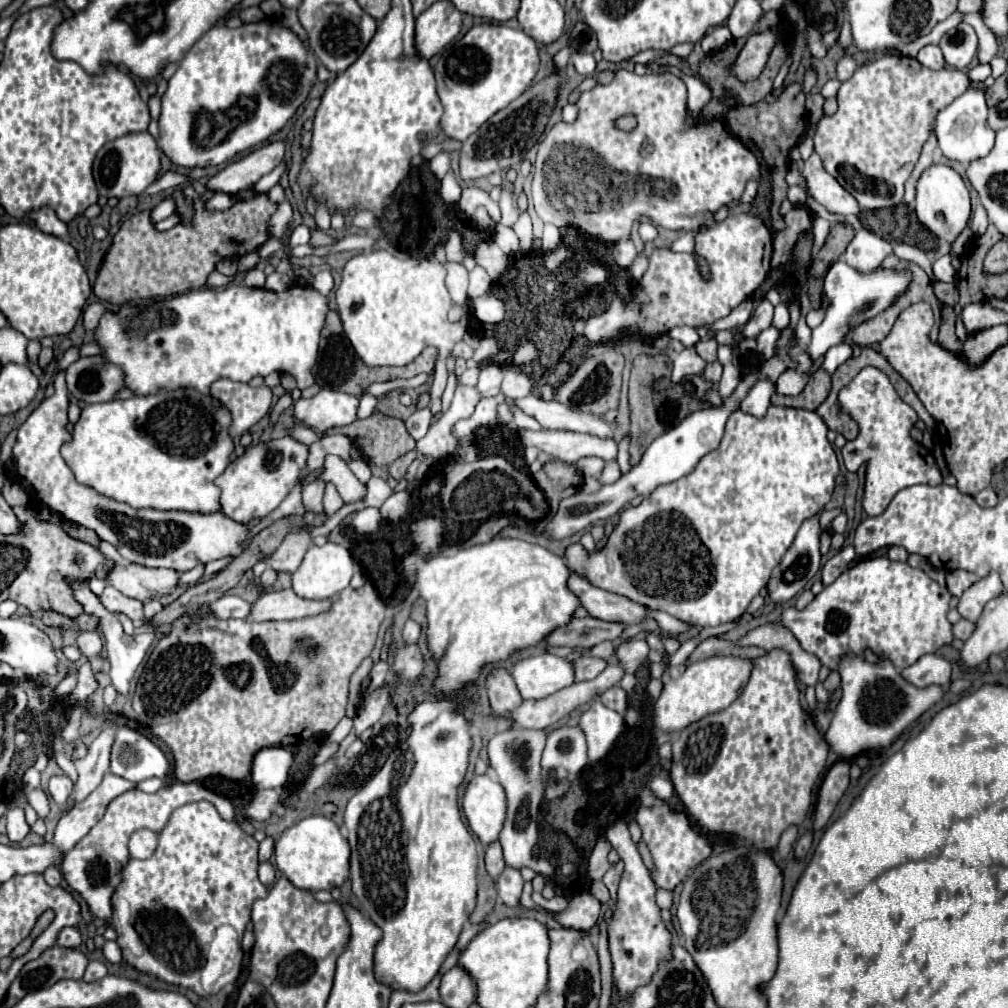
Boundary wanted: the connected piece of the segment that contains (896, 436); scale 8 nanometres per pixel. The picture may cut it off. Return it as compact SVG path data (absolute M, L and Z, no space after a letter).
M865 367L863 371L859 371L859 375L841 389L839 405L859 423L859 437L855 441L847 441L841 453L849 471L859 469L859 465L867 463L863 509L869 517L879 517L887 509L891 499L905 487L919 483L943 483L931 451L925 449L921 443L913 441L909 435L911 427L917 423L917 413L901 401L883 371L875 367Z

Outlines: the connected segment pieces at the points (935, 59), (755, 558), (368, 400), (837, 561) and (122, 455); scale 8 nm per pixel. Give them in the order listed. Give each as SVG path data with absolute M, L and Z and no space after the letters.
M925 45L919 55L917 55L917 61L929 69L943 69L945 67L945 61L943 61L943 55L941 55L941 49L937 45Z
M771 405L769 411L767 411L767 415L763 419L753 417L753 415L747 415L743 411L735 411L729 417L729 421L727 421L725 437L723 437L721 445L715 451L707 453L689 475L681 477L679 481L673 481L673 483L667 483L667 485L657 487L649 497L645 497L641 501L641 505L623 509L615 531L607 539L607 545L601 551L597 551L595 555L589 555L579 543L567 547L567 555L565 555L567 567L573 569L573 571L577 571L577 573L581 573L581 575L585 575L593 585L597 585L601 589L613 591L617 595L625 595L631 601L641 603L645 607L667 611L669 615L673 615L673 617L677 617L677 619L681 619L685 623L697 625L697 627L709 627L709 625L715 627L715 625L721 625L721 623L727 623L727 621L739 617L749 607L749 603L753 601L753 597L757 597L759 591L767 585L769 575L771 575L771 569L781 561L781 557L785 555L787 547L793 543L793 539L795 539L801 523L807 521L807 519L811 519L813 515L817 515L817 511L823 509L823 505L831 499L831 493L835 489L833 479L837 479L837 475L839 475L839 459L837 459L833 445L827 439L827 431L829 429L827 429L825 421L819 417L819 413L807 411L807 409Z
M365 393L359 397L359 409L357 409L357 419L367 419L373 413L377 399L371 393Z
M847 545L847 547L843 547L839 553L835 553L835 557L831 557L831 559L823 565L823 569L821 569L821 581L823 581L823 585L825 585L825 587L831 585L831 583L847 569L847 565L849 565L855 557L857 557L857 553L855 553L855 549L853 549L851 545Z
M183 387L183 389L175 389L175 391L163 391L163 393L155 393L155 395L143 395L143 397L131 397L131 399L113 399L107 403L97 403L97 405L87 405L81 411L79 421L75 423L73 429L73 441L63 445L63 457L67 459L69 467L73 469L75 477L79 483L83 485L91 485L93 489L97 489L101 495L107 495L115 501L123 501L131 507L149 507L149 509L159 509L159 511L189 511L189 513L217 513L219 509L219 487L213 483L215 477L219 477L227 465L231 463L231 455L235 451L235 441L231 437L231 411L227 407L223 407L221 403L217 403L217 399L209 393L209 395L201 395L197 389L191 387Z

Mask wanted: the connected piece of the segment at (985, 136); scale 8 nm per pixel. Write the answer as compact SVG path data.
M971 87L967 93L957 97L937 115L937 141L947 159L961 159L961 163L971 163L973 159L985 157L993 149L995 131L987 125L987 99L985 89Z

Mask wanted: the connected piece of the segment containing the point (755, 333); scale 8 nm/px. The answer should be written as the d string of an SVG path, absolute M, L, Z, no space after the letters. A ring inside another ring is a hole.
M761 301L761 305L753 311L751 319L741 329L741 339L757 339L761 331L771 327L773 321L773 305L769 301Z

